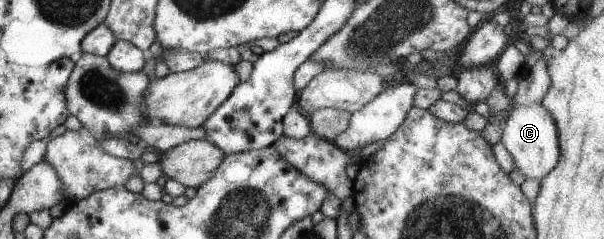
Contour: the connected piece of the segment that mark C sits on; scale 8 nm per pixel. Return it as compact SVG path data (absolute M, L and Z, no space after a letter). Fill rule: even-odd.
M539 103L514 104L502 127L501 144L509 152L514 168L527 178L541 180L555 166L559 156L558 132L551 113Z

